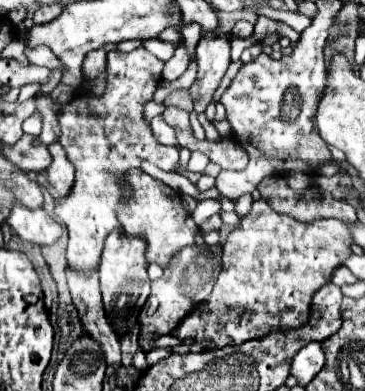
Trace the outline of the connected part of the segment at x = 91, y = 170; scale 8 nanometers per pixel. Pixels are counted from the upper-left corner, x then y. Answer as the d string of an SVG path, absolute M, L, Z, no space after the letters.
M135 49L131 53L118 50L107 53L107 75L103 95L87 95L91 91L79 89L71 103L61 105L59 125L63 145L69 161L75 165L75 185L67 197L55 205L55 215L63 219L69 231L67 261L73 269L91 273L101 259L101 249L105 237L121 229L117 221L117 203L121 203L129 189L117 179L131 167L139 167L141 161L149 161L166 172L177 171L179 149L161 145L145 121L143 105L153 99L153 93L161 81L163 61L145 49Z

